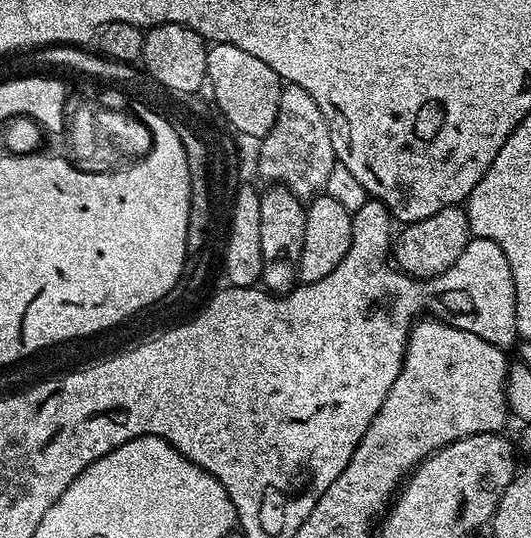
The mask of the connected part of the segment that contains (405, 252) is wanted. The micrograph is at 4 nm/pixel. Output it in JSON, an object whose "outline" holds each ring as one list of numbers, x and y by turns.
{"outline":[[461,206,445,207,440,209,440,213,432,213,432,217,424,217,424,221,405,224,401,230,402,232,399,235,397,232,392,243,392,259,398,270,405,275,411,275,413,279,431,279,448,269,452,269,452,265,456,265,460,253,464,253,464,249,470,244,472,238,470,222]]}

